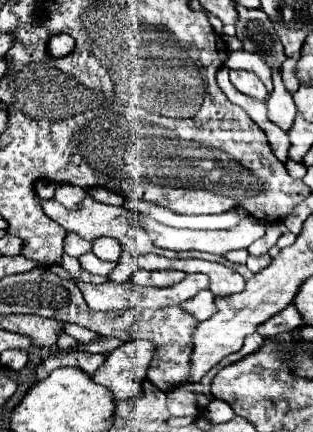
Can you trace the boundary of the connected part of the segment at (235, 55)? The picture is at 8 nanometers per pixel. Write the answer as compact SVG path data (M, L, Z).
M239 50L239 52L231 52L229 58L227 58L227 62L225 62L225 66L231 70L253 71L259 76L268 92L273 90L272 71L269 66L265 64L265 60L259 58L257 54L243 52L243 50Z

